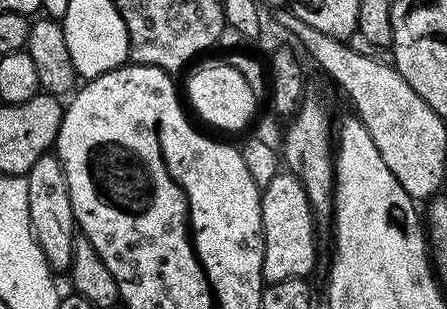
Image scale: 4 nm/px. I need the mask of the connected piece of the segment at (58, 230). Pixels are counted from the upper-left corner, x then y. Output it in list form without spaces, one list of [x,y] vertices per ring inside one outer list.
[[[52,152],[35,159],[35,167],[31,167],[31,171],[25,177],[25,182],[27,183],[29,222],[50,270],[68,270],[73,262],[73,242],[78,240],[79,230],[77,219],[73,215],[67,179],[60,159]]]

